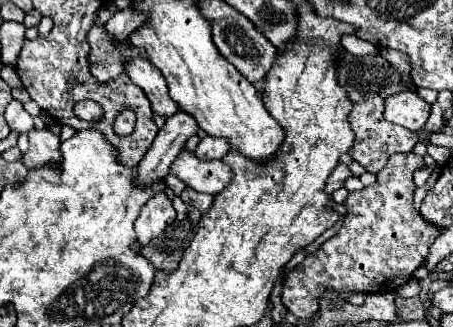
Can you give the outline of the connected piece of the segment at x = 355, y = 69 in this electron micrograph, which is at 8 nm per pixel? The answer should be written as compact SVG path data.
M342 50L336 60L336 72L338 72L338 84L346 88L346 94L352 100L352 110L350 110L348 120L350 120L350 128L354 130L354 146L350 148L350 156L358 164L362 164L366 172L378 174L380 168L386 166L392 154L412 152L412 148L420 140L418 134L386 122L384 100L402 90L414 90L416 86L412 82L404 82L400 72L396 72L392 64L380 56L380 52L370 54L370 56L352 56L348 50Z

